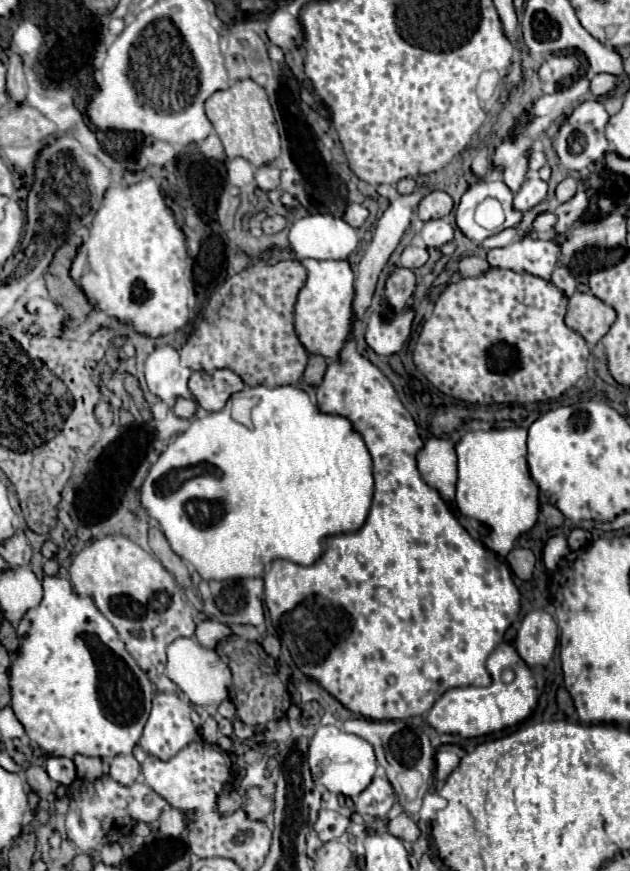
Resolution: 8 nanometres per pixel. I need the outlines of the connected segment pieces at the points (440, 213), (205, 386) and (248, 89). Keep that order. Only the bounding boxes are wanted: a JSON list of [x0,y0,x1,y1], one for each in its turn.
[[417,190,453,222],[189,370,245,412],[205,80,279,166]]

